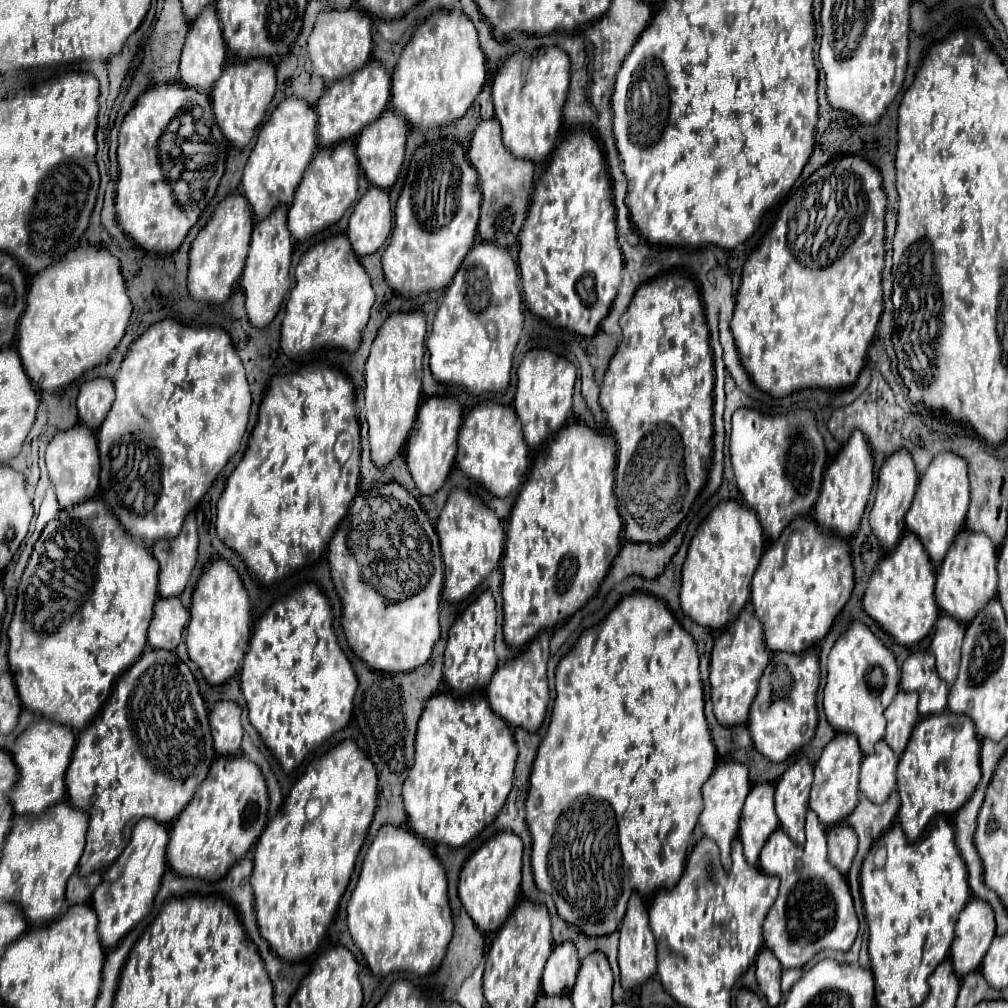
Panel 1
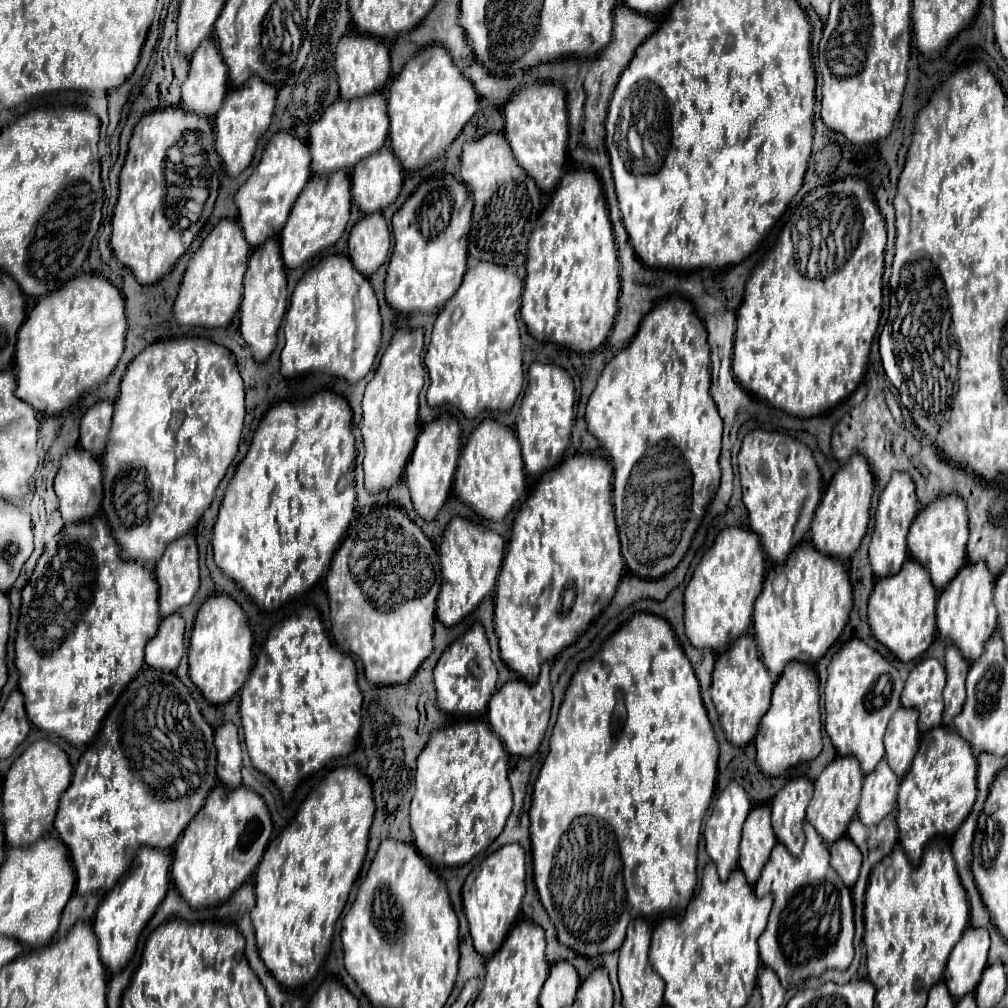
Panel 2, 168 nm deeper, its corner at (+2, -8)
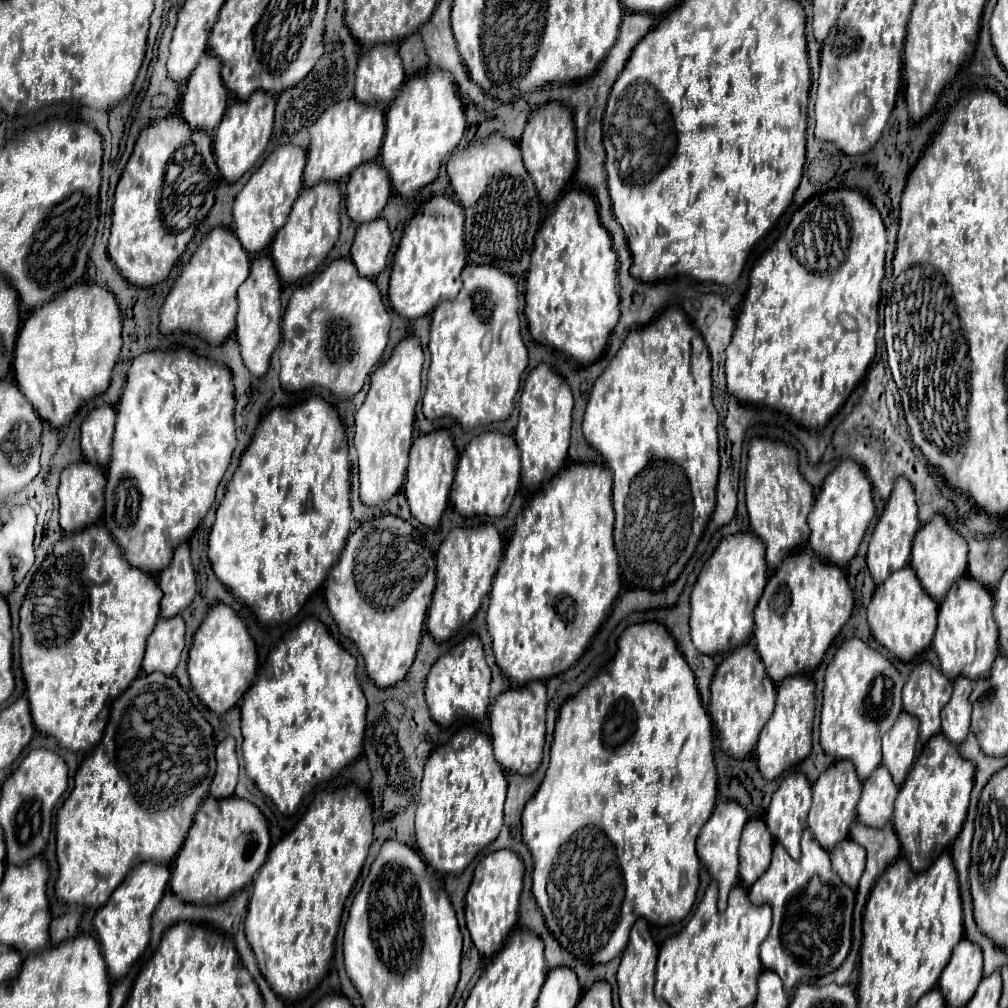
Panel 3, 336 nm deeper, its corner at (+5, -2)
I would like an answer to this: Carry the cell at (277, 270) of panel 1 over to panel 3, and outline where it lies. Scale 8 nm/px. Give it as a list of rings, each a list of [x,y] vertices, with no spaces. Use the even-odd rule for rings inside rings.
[[[256,256],[250,266],[248,280],[238,290],[238,316],[240,322],[240,352],[246,368],[252,376],[264,376],[270,364],[270,356],[276,350],[282,334],[280,334],[280,320],[282,320],[282,304],[280,304],[280,290],[282,282],[278,280],[278,272],[270,256]]]

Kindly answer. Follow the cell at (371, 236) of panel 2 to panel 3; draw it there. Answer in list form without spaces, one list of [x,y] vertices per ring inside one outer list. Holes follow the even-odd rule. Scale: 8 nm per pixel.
[[[384,218],[374,220],[374,224],[362,224],[354,234],[352,262],[362,276],[374,278],[386,268],[390,246],[392,234]]]

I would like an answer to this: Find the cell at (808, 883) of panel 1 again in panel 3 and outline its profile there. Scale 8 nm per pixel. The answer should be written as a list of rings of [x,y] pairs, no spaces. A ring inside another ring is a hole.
[[[804,828],[804,832],[802,832],[800,860],[792,860],[788,856],[788,852],[782,848],[782,844],[778,844],[778,842],[774,844],[772,864],[764,872],[764,876],[750,886],[748,898],[752,904],[768,902],[772,906],[774,920],[772,920],[770,934],[766,936],[766,940],[760,946],[760,960],[766,970],[772,970],[782,978],[786,992],[792,992],[796,988],[796,984],[804,978],[820,978],[820,976],[836,970],[846,960],[846,956],[850,952],[850,942],[852,942],[852,932],[850,932],[852,908],[854,908],[852,892],[854,892],[852,888],[846,888],[846,884],[842,884],[842,880],[838,880],[838,876],[834,876],[828,852],[814,840],[814,836],[810,834],[808,828]]]

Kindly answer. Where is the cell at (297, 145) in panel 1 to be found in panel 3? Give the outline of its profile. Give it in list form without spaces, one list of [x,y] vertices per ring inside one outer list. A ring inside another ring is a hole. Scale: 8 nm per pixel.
[[[280,144],[266,158],[266,162],[250,176],[244,188],[234,198],[234,230],[248,252],[262,252],[270,246],[276,232],[286,222],[286,216],[302,190],[302,172],[306,166],[306,152],[294,144]]]

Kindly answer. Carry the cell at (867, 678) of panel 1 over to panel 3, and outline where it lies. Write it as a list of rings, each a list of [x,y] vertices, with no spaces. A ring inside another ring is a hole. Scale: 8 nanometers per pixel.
[[[860,638],[846,640],[826,668],[824,704],[820,716],[820,742],[826,754],[836,760],[850,760],[856,766],[860,780],[866,780],[880,764],[880,738],[892,728],[902,712],[900,672],[876,650]]]

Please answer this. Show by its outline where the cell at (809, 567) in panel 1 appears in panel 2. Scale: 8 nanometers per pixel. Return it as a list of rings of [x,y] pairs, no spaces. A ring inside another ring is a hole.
[[[811,544],[797,546],[785,566],[777,566],[769,572],[763,592],[755,602],[753,630],[767,670],[779,678],[785,664],[793,660],[815,664],[841,636],[851,606],[853,592],[845,566],[837,558],[821,556]]]

